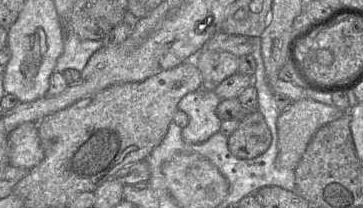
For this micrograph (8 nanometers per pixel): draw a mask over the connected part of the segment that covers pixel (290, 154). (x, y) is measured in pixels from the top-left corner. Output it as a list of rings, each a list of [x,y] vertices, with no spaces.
[[[311,98],[293,102],[288,109],[280,112],[277,120],[276,165],[295,170],[315,132],[343,114],[344,111],[337,106],[326,105]]]

